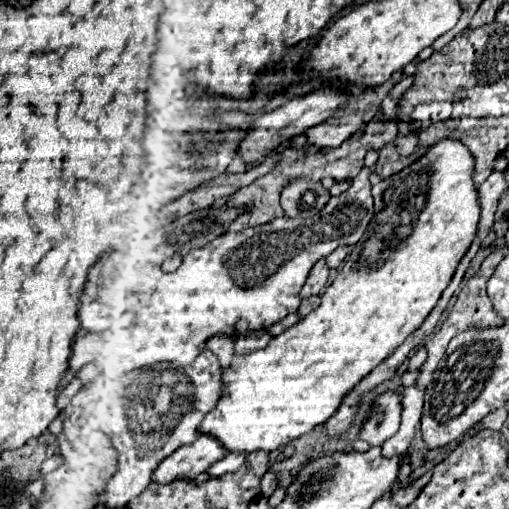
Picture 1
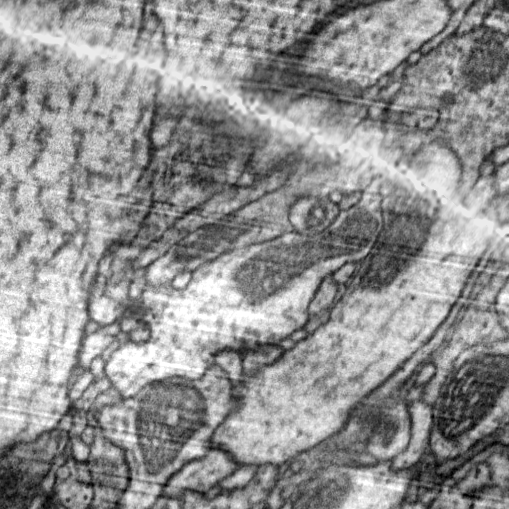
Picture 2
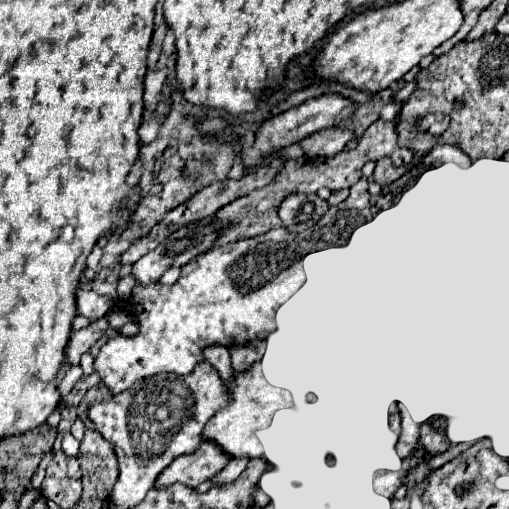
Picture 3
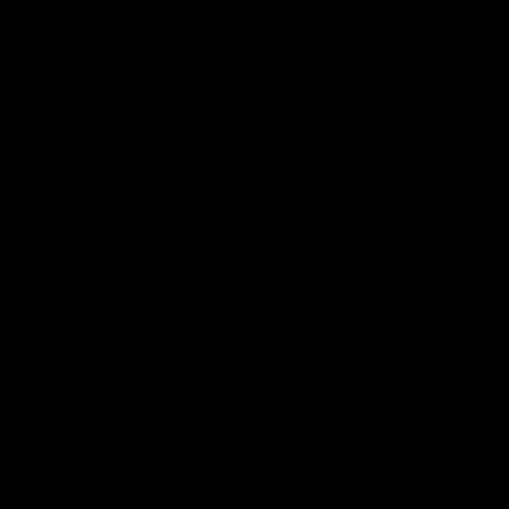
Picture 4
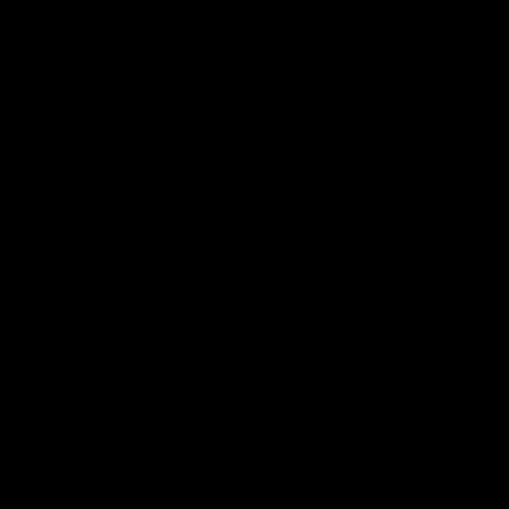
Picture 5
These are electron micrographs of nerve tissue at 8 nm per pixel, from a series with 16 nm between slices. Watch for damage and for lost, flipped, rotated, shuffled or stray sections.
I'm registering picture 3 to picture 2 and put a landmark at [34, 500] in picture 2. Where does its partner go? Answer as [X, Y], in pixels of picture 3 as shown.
[23, 495]

